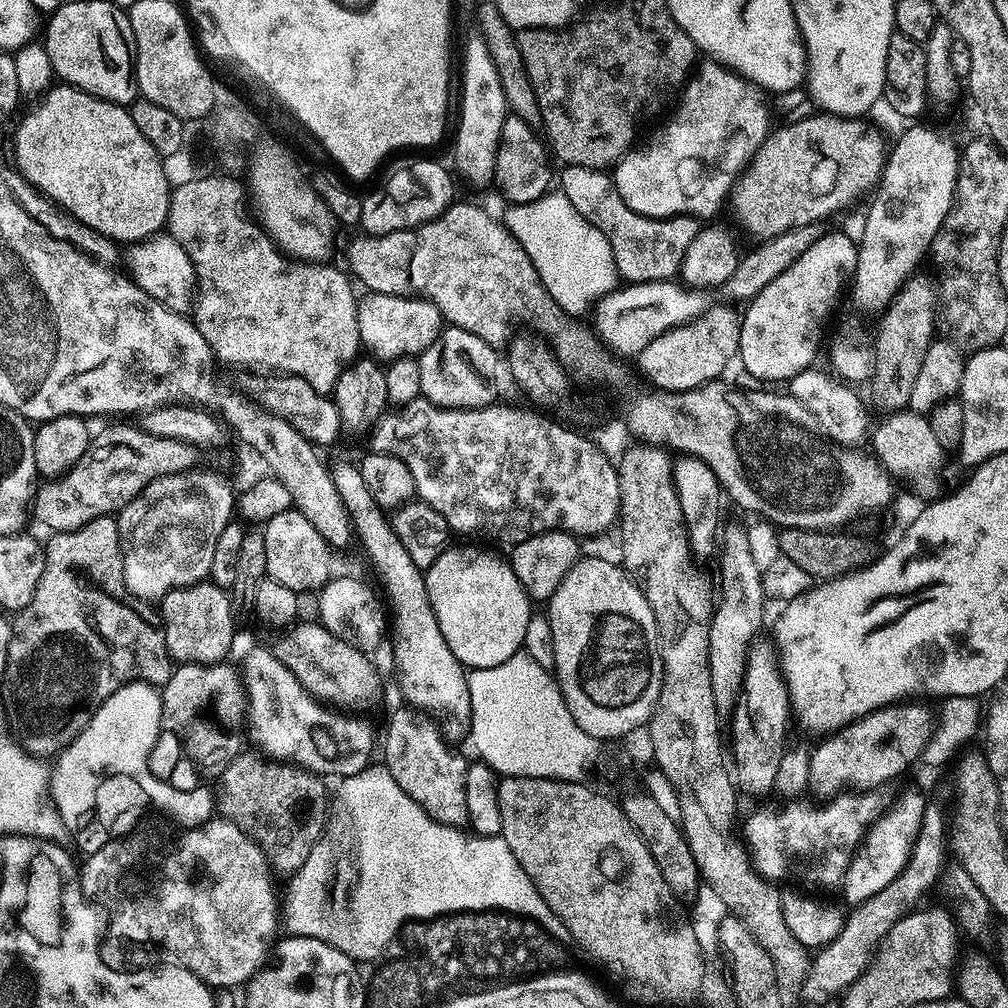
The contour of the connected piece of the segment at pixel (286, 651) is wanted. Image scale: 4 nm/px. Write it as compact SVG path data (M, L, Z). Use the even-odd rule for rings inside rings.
M320 622L297 623L282 640L274 644L276 657L298 678L311 696L328 706L347 710L352 714L364 714L380 700L380 672L372 665L373 657L335 637Z

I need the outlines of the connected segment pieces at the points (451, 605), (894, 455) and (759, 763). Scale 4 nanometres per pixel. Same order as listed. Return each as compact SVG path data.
M450 546L438 558L434 565L425 571L427 597L431 608L438 618L439 629L450 652L470 670L490 669L513 656L523 647L526 629L534 614L532 601L525 594L525 588L517 575L514 574L511 563L496 553L478 546Z
M901 410L889 413L872 434L874 442L873 453L881 467L891 477L908 482L913 490L930 500L937 497L940 490L940 476L944 468L944 456L946 450L938 443L927 417L923 413L911 410Z
M757 638L748 648L748 666L744 671L744 687L740 697L736 699L736 708L730 717L732 723L732 748L730 744L730 760L736 763L734 783L741 793L748 796L764 796L772 792L774 778L778 775L778 766L782 762L788 740L788 724L790 725L790 705L788 688L784 685L784 675L780 672L779 657L771 639Z

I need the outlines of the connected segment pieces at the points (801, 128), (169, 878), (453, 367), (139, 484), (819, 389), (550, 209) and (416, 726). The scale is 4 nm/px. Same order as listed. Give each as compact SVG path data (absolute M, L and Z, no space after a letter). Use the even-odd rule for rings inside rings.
M816 114L820 116L808 116L805 118L805 120L796 120L793 122L793 124L784 124L781 126L781 128L773 127L771 131L769 131L769 134L767 138L764 139L762 142L762 146L757 150L757 152L754 153L752 156L752 163L748 165L747 168L744 169L743 172L740 173L734 188L735 191L738 193L740 191L740 224L742 227L745 228L746 231L749 232L750 235L753 236L753 241L756 242L763 242L766 240L772 240L777 236L778 234L786 234L786 230L794 230L795 228L801 228L802 226L806 226L807 224L818 224L824 221L827 221L827 216L831 214L831 212L836 212L839 210L839 208L847 209L849 206L847 204L852 204L855 202L856 199L859 198L860 195L863 194L864 191L867 193L869 190L875 189L876 185L880 182L880 175L882 174L882 170L884 169L884 162L886 159L886 140L884 144L884 140L882 137L880 137L880 132L876 128L871 128L870 125L867 124L867 119L864 118L853 118L851 116L834 116L831 114Z
M223 818L209 819L208 823L191 829L191 834L192 839L182 841L184 848L169 861L165 880L154 893L140 899L125 899L122 888L114 887L113 900L108 904L112 911L112 924L123 938L151 939L168 945L183 957L184 968L189 968L213 989L239 989L260 970L277 939L278 892L272 889L270 865L264 852L250 837Z
M445 327L440 337L418 357L422 370L421 397L432 404L437 404L440 408L484 408L488 404L497 403L496 380L492 377L496 372L496 356L498 356L497 349L482 342L478 334L470 334L470 330L461 328Z
M116 424L113 428L104 428L93 435L84 457L72 467L71 471L47 481L48 484L39 489L34 497L34 514L40 518L46 527L52 528L53 533L77 532L82 526L94 522L103 516L112 516L116 512L123 513L143 493L150 482L163 476L170 476L175 472L187 472L195 469L198 448L195 444L187 444L174 438L158 438L154 434L144 431L143 427L131 428L128 424Z
M819 367L804 368L797 376L787 381L787 395L793 396L806 411L814 417L814 424L827 439L833 440L843 448L861 447L863 440L870 436L868 416L864 413L864 404L851 383L845 382L827 371L819 372Z
M549 190L534 202L505 207L502 223L522 246L522 250L526 250L530 262L534 262L534 270L538 270L538 278L559 308L591 309L602 299L600 292L608 296L618 287L614 254L602 230L581 216L564 216L567 208L568 200L563 192Z
M400 706L389 718L388 729L384 732L382 764L394 782L398 782L398 786L402 786L402 790L406 790L430 818L451 828L463 829L468 824L466 774L469 761L448 748L451 748L449 743L430 716L411 706Z

